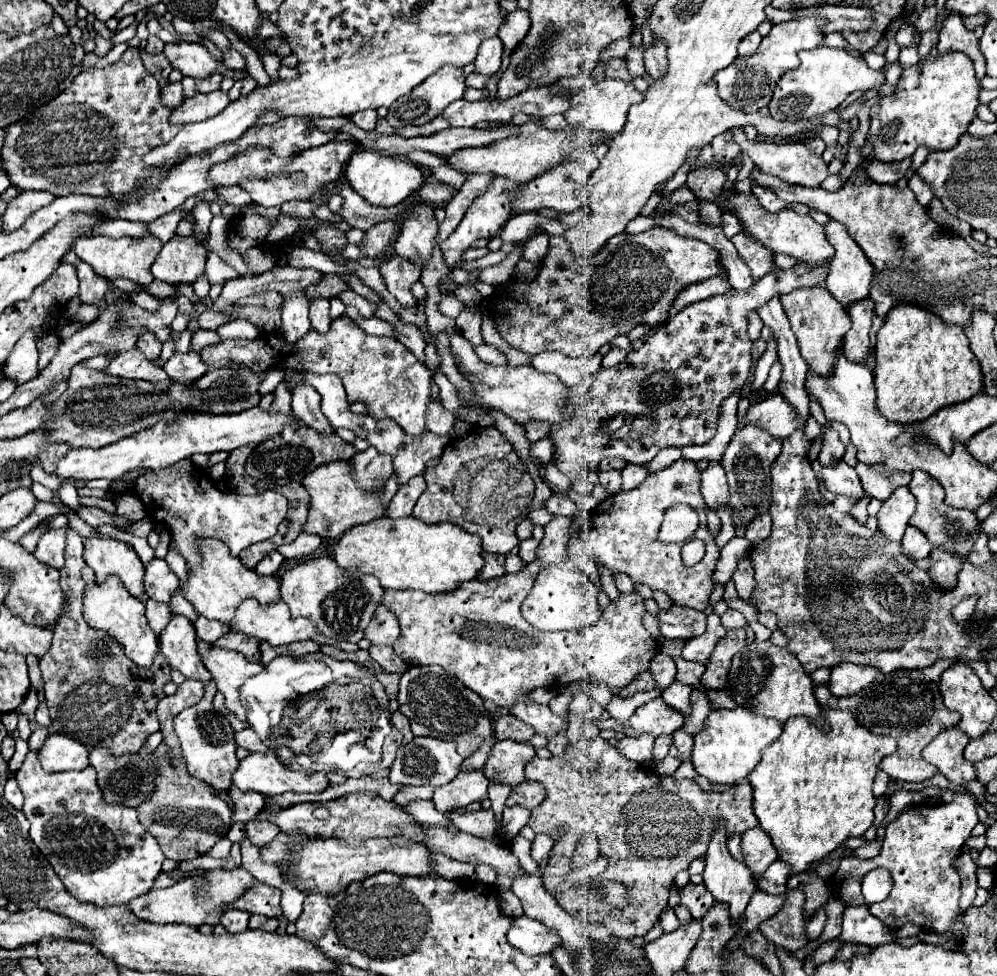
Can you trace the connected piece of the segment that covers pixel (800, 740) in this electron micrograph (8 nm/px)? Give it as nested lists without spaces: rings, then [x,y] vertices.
[[[827,708],[827,722],[829,722],[829,732],[823,732],[821,728],[813,726],[811,720],[807,718],[801,718],[801,716],[795,716],[791,718],[787,724],[783,724],[783,734],[769,746],[763,750],[761,754],[761,760],[759,764],[755,766],[755,770],[751,772],[749,776],[749,782],[753,786],[753,808],[755,808],[755,816],[761,820],[761,828],[771,836],[773,840],[773,846],[777,848],[779,852],[779,860],[787,862],[793,870],[791,874],[797,874],[797,872],[807,872],[811,870],[811,864],[815,862],[821,862],[825,860],[835,848],[839,848],[847,838],[853,838],[853,836],[861,836],[867,832],[867,828],[873,824],[873,806],[875,806],[875,796],[873,796],[873,780],[875,780],[875,774],[877,774],[877,766],[881,763],[881,760],[890,754],[893,754],[897,750],[897,740],[895,738],[889,738],[889,736],[875,736],[871,732],[867,732],[863,726],[857,724],[857,720],[851,716],[851,712],[847,710],[833,710],[833,708]]]

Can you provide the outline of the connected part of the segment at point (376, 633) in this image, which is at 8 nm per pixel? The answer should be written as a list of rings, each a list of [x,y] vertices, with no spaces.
[[[379,602],[379,608],[375,610],[373,620],[365,628],[365,638],[371,640],[371,644],[387,644],[391,646],[393,640],[399,636],[399,622],[397,616],[383,604]]]

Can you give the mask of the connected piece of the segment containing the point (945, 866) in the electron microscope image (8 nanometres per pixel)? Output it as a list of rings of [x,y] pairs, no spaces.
[[[959,790],[955,792],[955,798],[951,802],[941,802],[939,806],[923,808],[917,806],[911,810],[913,814],[905,810],[893,820],[893,824],[885,828],[883,848],[879,856],[871,860],[861,860],[855,856],[841,860],[839,868],[833,874],[833,892],[845,906],[865,904],[861,894],[861,880],[869,870],[883,866],[891,872],[893,890],[883,902],[869,906],[873,916],[877,916],[889,930],[897,930],[903,924],[913,922],[933,932],[953,930],[957,938],[963,938],[963,912],[959,908],[961,880],[953,866],[953,860],[961,854],[959,850],[979,822],[975,812],[975,800],[967,792]]]

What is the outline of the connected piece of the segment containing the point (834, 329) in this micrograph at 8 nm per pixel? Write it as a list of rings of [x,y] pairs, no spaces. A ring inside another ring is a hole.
[[[823,286],[799,288],[795,292],[783,294],[781,304],[791,322],[791,330],[797,336],[799,352],[801,352],[803,360],[807,360],[809,370],[817,376],[831,376],[831,370],[835,366],[835,352],[841,348],[843,336],[851,328],[847,310]]]

